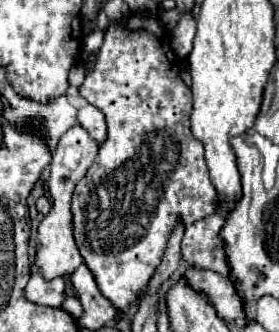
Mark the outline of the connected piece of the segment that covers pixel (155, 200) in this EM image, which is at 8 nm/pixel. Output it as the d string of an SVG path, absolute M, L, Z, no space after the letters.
M129 18L127 22L115 22L111 20L107 30L105 30L105 38L103 38L103 46L99 48L97 56L95 56L95 72L93 74L87 74L85 82L81 84L79 88L79 94L93 106L97 106L105 118L107 118L107 128L109 128L109 134L107 134L107 140L99 146L99 156L95 162L97 166L91 166L87 170L87 176L77 184L75 188L75 194L73 194L73 202L71 202L71 212L73 212L73 232L75 232L75 242L77 242L77 248L85 260L85 266L93 272L95 276L95 282L101 290L101 294L121 312L129 312L131 308L137 308L139 306L139 300L141 300L141 294L147 290L149 286L149 280L153 278L157 266L161 264L161 258L163 258L163 252L167 248L167 240L171 236L171 232L175 230L177 222L183 222L183 226L191 226L193 222L197 220L203 220L211 214L217 212L217 192L215 192L215 186L211 184L211 178L209 178L209 170L207 170L207 164L205 164L205 158L203 158L203 146L199 140L193 138L191 134L191 128L189 128L189 114L191 114L191 90L183 84L181 76L179 76L179 68L177 68L177 56L173 54L171 50L171 40L169 40L169 34L167 30L159 24L159 20L155 18Z

